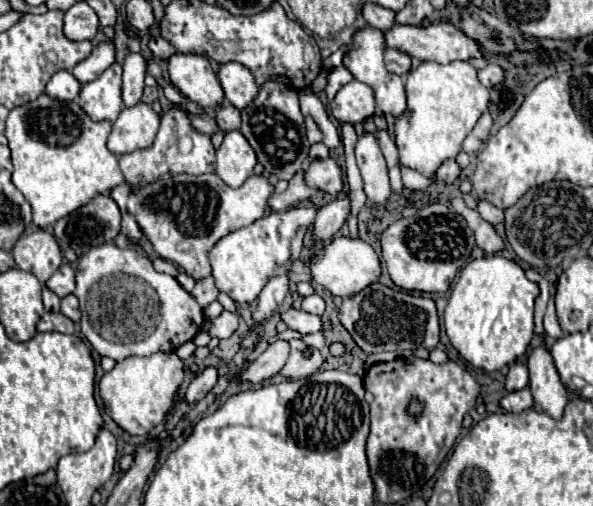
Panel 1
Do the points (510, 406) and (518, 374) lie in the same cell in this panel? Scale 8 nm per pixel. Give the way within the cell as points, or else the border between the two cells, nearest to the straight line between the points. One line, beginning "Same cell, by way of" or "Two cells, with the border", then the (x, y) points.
Two cells, with the border (505, 393), (519, 391), (520, 389), (525, 389), (526, 387), (528, 387)

